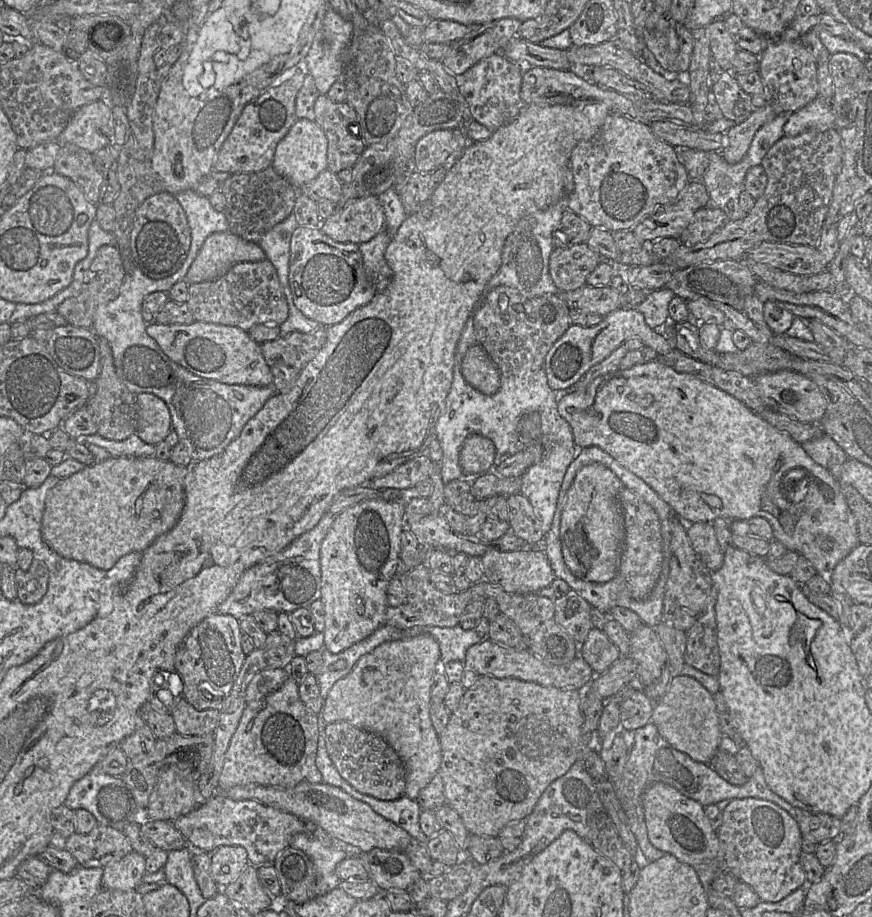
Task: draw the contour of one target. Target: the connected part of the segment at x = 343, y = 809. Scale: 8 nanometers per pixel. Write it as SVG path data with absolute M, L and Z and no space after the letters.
M302 782L292 788L282 788L276 786L235 786L223 793L225 796L236 800L255 800L264 805L274 807L284 812L295 815L298 819L304 821L313 828L320 828L330 837L336 838L352 846L358 847L362 852L369 852L373 849L405 851L410 845L413 838L404 829L400 828L393 822L377 814L369 805L358 801L343 791L341 788L329 784L319 783L310 784Z

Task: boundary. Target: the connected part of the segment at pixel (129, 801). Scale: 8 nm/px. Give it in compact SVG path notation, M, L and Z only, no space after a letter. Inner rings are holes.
M98 765L74 783L64 806L73 811L77 809L87 810L95 817L99 825L114 828L121 832L127 825L139 821L143 815L122 776L108 775Z

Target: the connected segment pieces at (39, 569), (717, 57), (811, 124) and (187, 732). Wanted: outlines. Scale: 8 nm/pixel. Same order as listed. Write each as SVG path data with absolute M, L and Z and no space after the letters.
M34 558L27 571L16 569L17 599L25 605L40 602L48 589L49 571L40 559Z
M723 17L711 21L706 30L712 60L721 70L732 70L732 61L739 48L727 30Z
M817 96L790 115L783 131L785 136L797 136L808 130L824 131L832 127L835 127L832 100Z
M185 699L176 703L171 711L176 733L182 736L203 736L214 734L221 711L207 709L198 711Z

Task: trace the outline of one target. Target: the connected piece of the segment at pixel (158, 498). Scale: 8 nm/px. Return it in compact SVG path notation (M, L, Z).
M123 456L110 457L61 478L47 494L41 524L42 539L63 558L109 570L122 556L131 552L144 552L158 537L176 525L185 506L184 481L187 470L187 467L176 465L170 460Z

